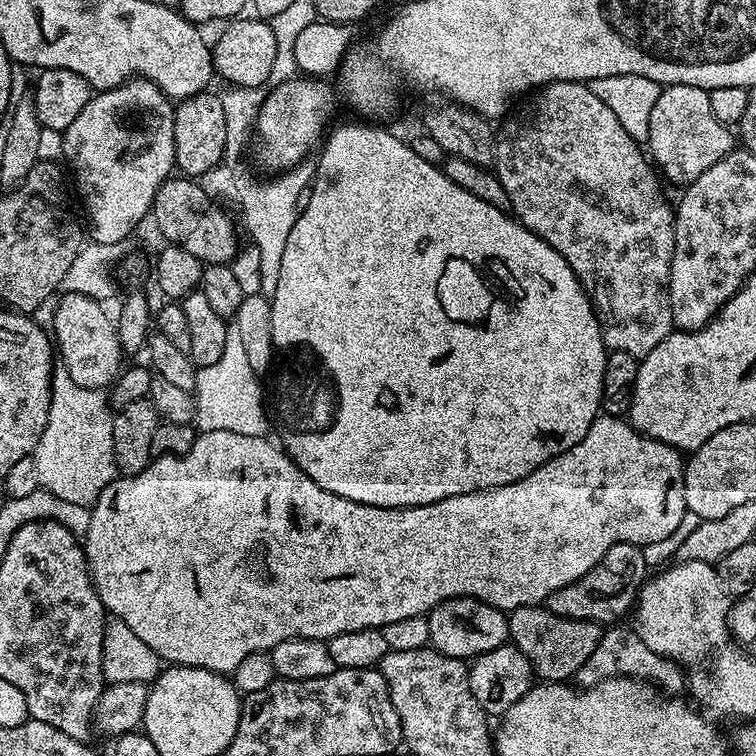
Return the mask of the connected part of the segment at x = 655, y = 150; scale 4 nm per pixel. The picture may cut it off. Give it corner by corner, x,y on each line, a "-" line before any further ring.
670,84
660,89
658,102
654,102
654,111
650,113
650,134
646,148
649,148
647,151
651,163
665,181
668,179
679,186
690,185
700,175
706,174
714,162
733,151
733,129
714,118
708,93
707,88
685,84

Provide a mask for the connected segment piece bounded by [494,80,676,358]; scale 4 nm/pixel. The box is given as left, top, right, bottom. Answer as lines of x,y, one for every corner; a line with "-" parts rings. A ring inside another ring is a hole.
559,80
553,84
543,85
532,98
528,108
522,109
517,114
516,120
510,121
505,126
504,133
502,131
499,133
496,142
494,171
502,182
502,190
506,190
506,198
510,198
511,215
527,226
531,232
538,234
538,238
554,246
554,250
558,250
562,258
566,258
570,270
574,270
578,282
584,287
584,293
590,298
592,308
600,323
605,348
613,352
625,352
631,356
643,358
646,354
650,354
650,350
654,350
654,346
658,346
658,342
662,342
674,330
668,293
672,255
674,254
674,230
676,229
673,205
671,203
668,205
664,201
664,196
660,193
661,181
658,179
657,169
650,163
641,145
632,140
630,134
626,134
626,130
622,130
618,118
595,97
587,83
579,80

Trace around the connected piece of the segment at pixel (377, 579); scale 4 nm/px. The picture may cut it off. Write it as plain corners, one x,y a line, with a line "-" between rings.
601,414
590,426
590,430
586,430
586,438
582,438
582,442
578,442
578,446
570,446
570,450
566,450
562,454
558,454
554,458
550,458
550,462
546,462
542,466
538,466
538,470
534,470
530,474
526,474
526,478
522,478
518,482
510,482
510,486
498,486
490,490
482,490
481,492
471,492
470,494
462,494
454,498
446,498
442,502
434,502
426,506
414,506
413,508
379,508
378,506
366,506
358,502
350,502
346,498
338,498
334,494
330,494
326,490
322,490
322,486
318,486
318,482
314,482
314,478
310,478
299,468
296,463
288,457
287,451
283,447
275,448
268,441
267,435
262,436
247,436
246,434
230,434
230,430
214,430
213,432
200,432
197,435
194,446
185,456
158,456
153,459
151,464
146,466
146,470
142,470
133,476
120,476
114,479
101,490
100,496
96,503
91,506
92,517
90,518
90,530
88,535
83,537
84,553
88,559
88,571
92,573
92,579
96,586
96,593
105,609
115,619
126,622
126,626
130,626
130,630
134,630
134,634
138,634
138,638
142,638
142,642
146,642
146,646
150,646
150,650
154,650
154,654
158,654
161,661
167,662
169,665
175,666
190,666
191,668
201,668
202,670
210,670
221,674
230,674
238,666
238,662
242,662
242,658
246,658
246,654
254,654
255,652
268,652
274,646
278,646
278,642
286,642
286,638
314,638
315,640
323,640
327,642
330,638
334,638
338,634
350,634
350,630
366,630
367,628
381,629
385,624
401,622
402,619
414,618
415,616
427,617
432,609
437,608
443,600
450,598
458,598
459,596
473,596
475,600
486,602
490,606
500,609
501,612
507,614
515,610
515,608
531,608
540,606
547,601
550,594
554,594
554,590
562,590
562,586
570,586
570,582
574,582
578,578
582,578
582,574
586,574
592,567
602,558
602,554
606,554
606,550
610,550
610,546
615,544
634,544
643,546
662,542
669,538
670,534
674,534
674,530
678,529
678,524
682,521
686,511
684,506
684,466
686,463
685,457
681,455
677,449
663,444
657,440
651,440
649,436
641,436
627,419
618,416
609,416

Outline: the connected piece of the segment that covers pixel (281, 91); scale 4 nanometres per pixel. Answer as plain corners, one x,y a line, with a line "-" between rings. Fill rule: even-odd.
289,78
277,83
277,88
265,95
256,119
254,136
257,141
260,139
260,160
266,167
276,168
272,170
287,170
307,161
308,151
321,143
333,123
331,120
332,111
336,108
336,96
328,85
329,81
324,78
296,79

